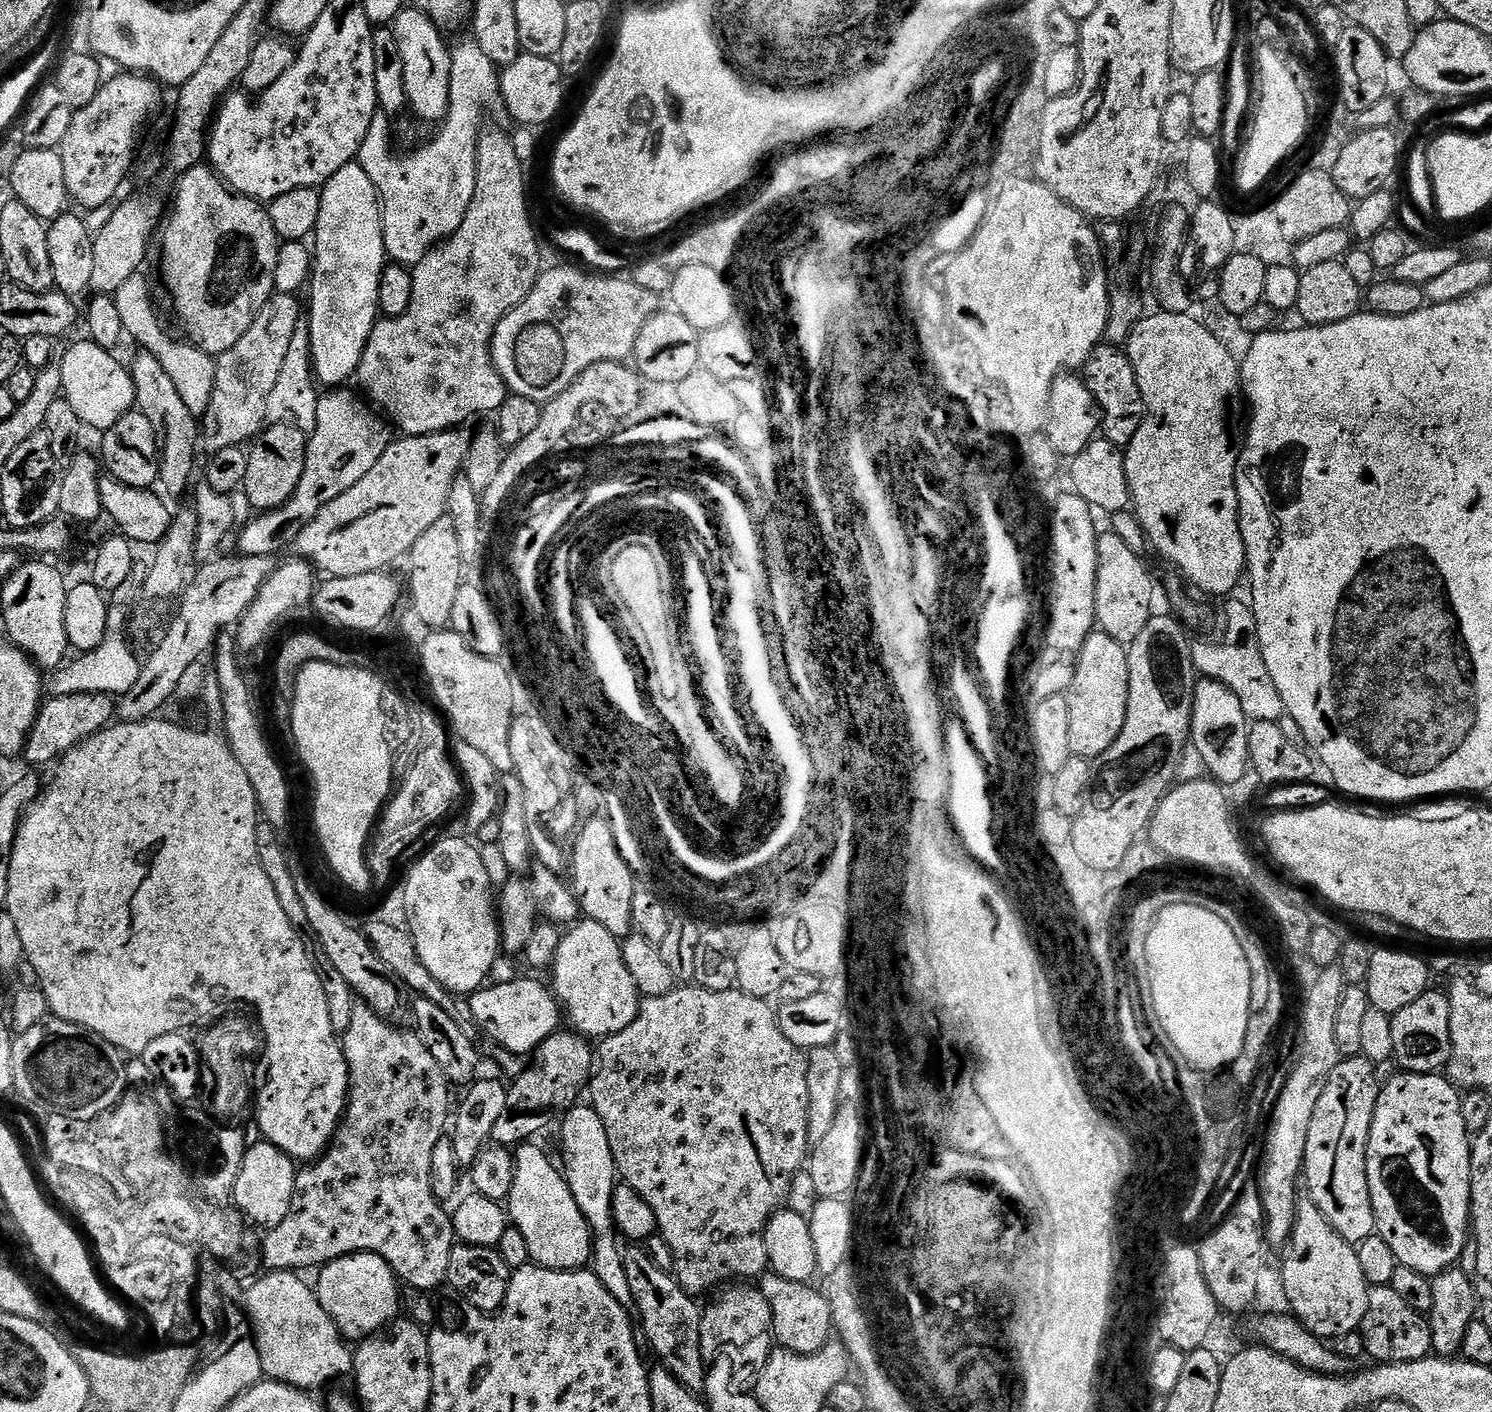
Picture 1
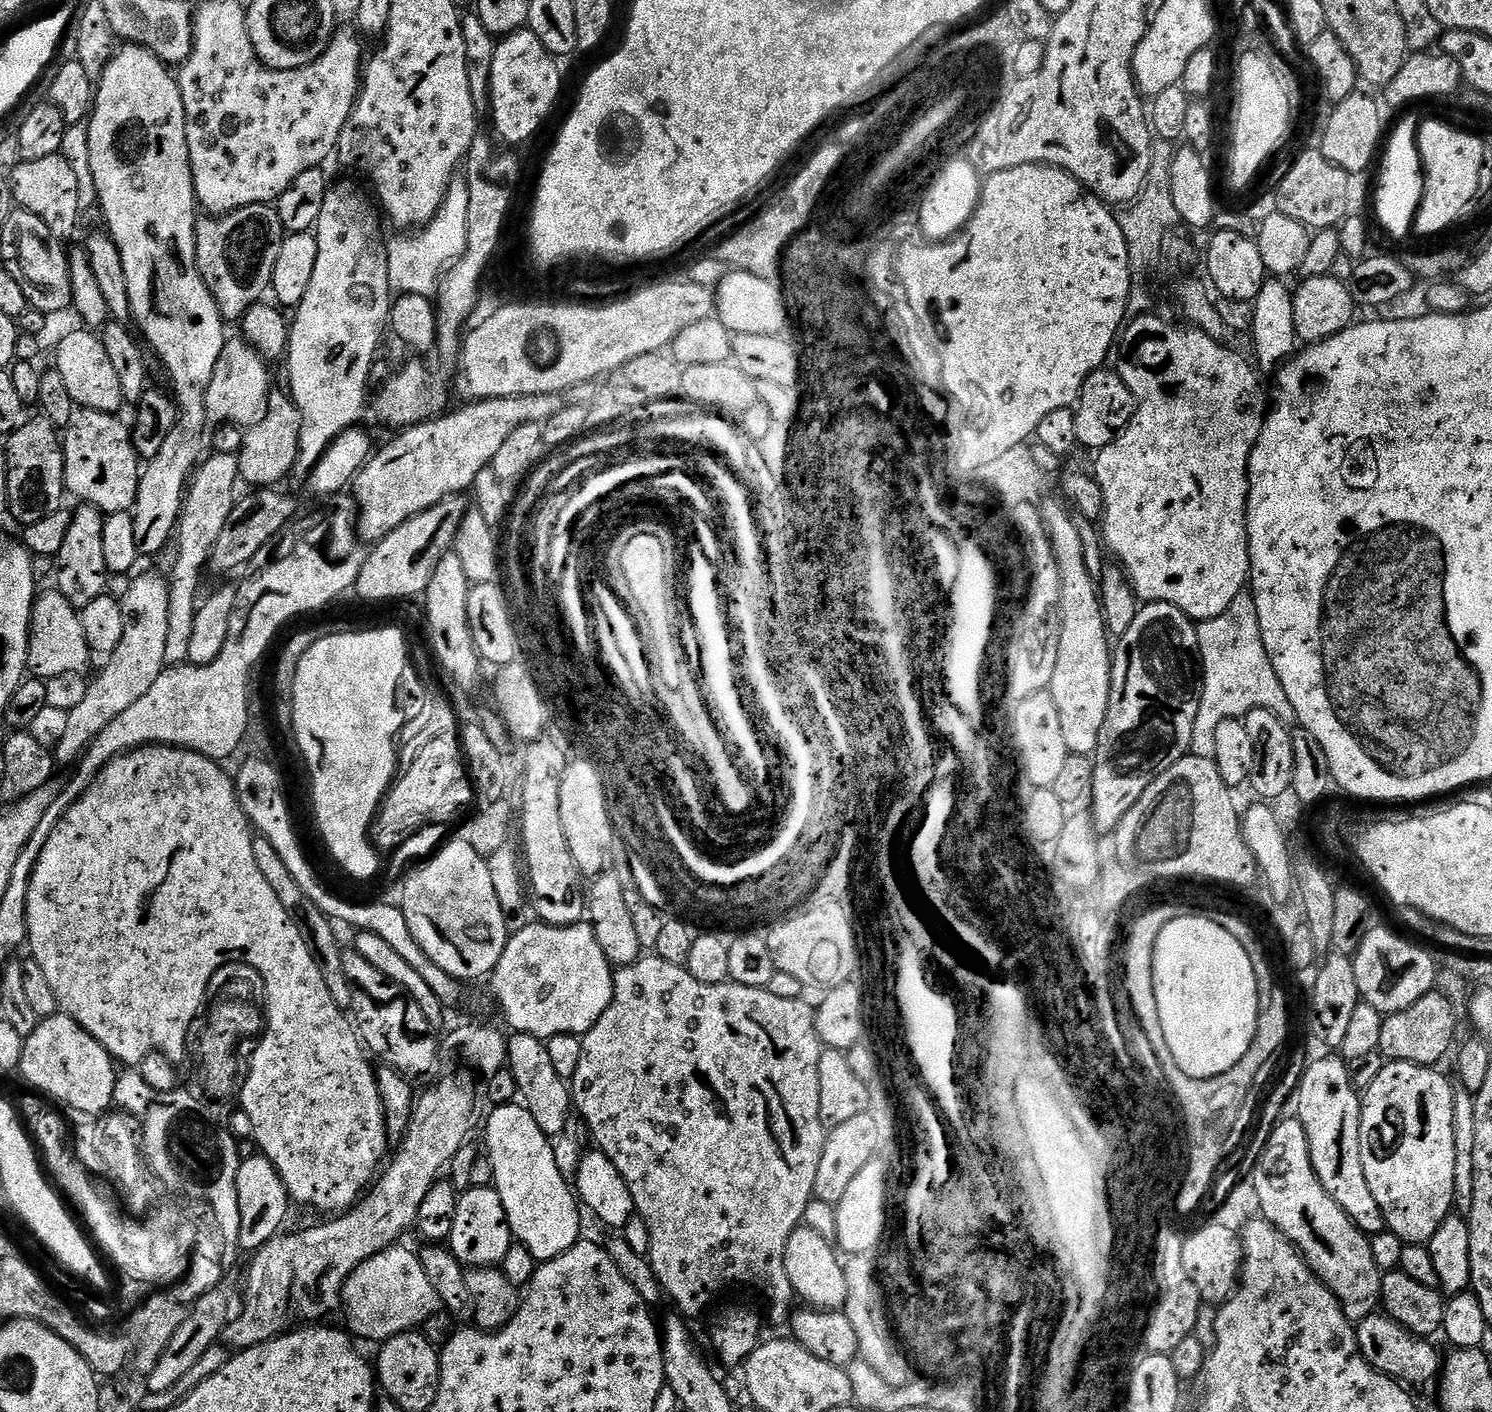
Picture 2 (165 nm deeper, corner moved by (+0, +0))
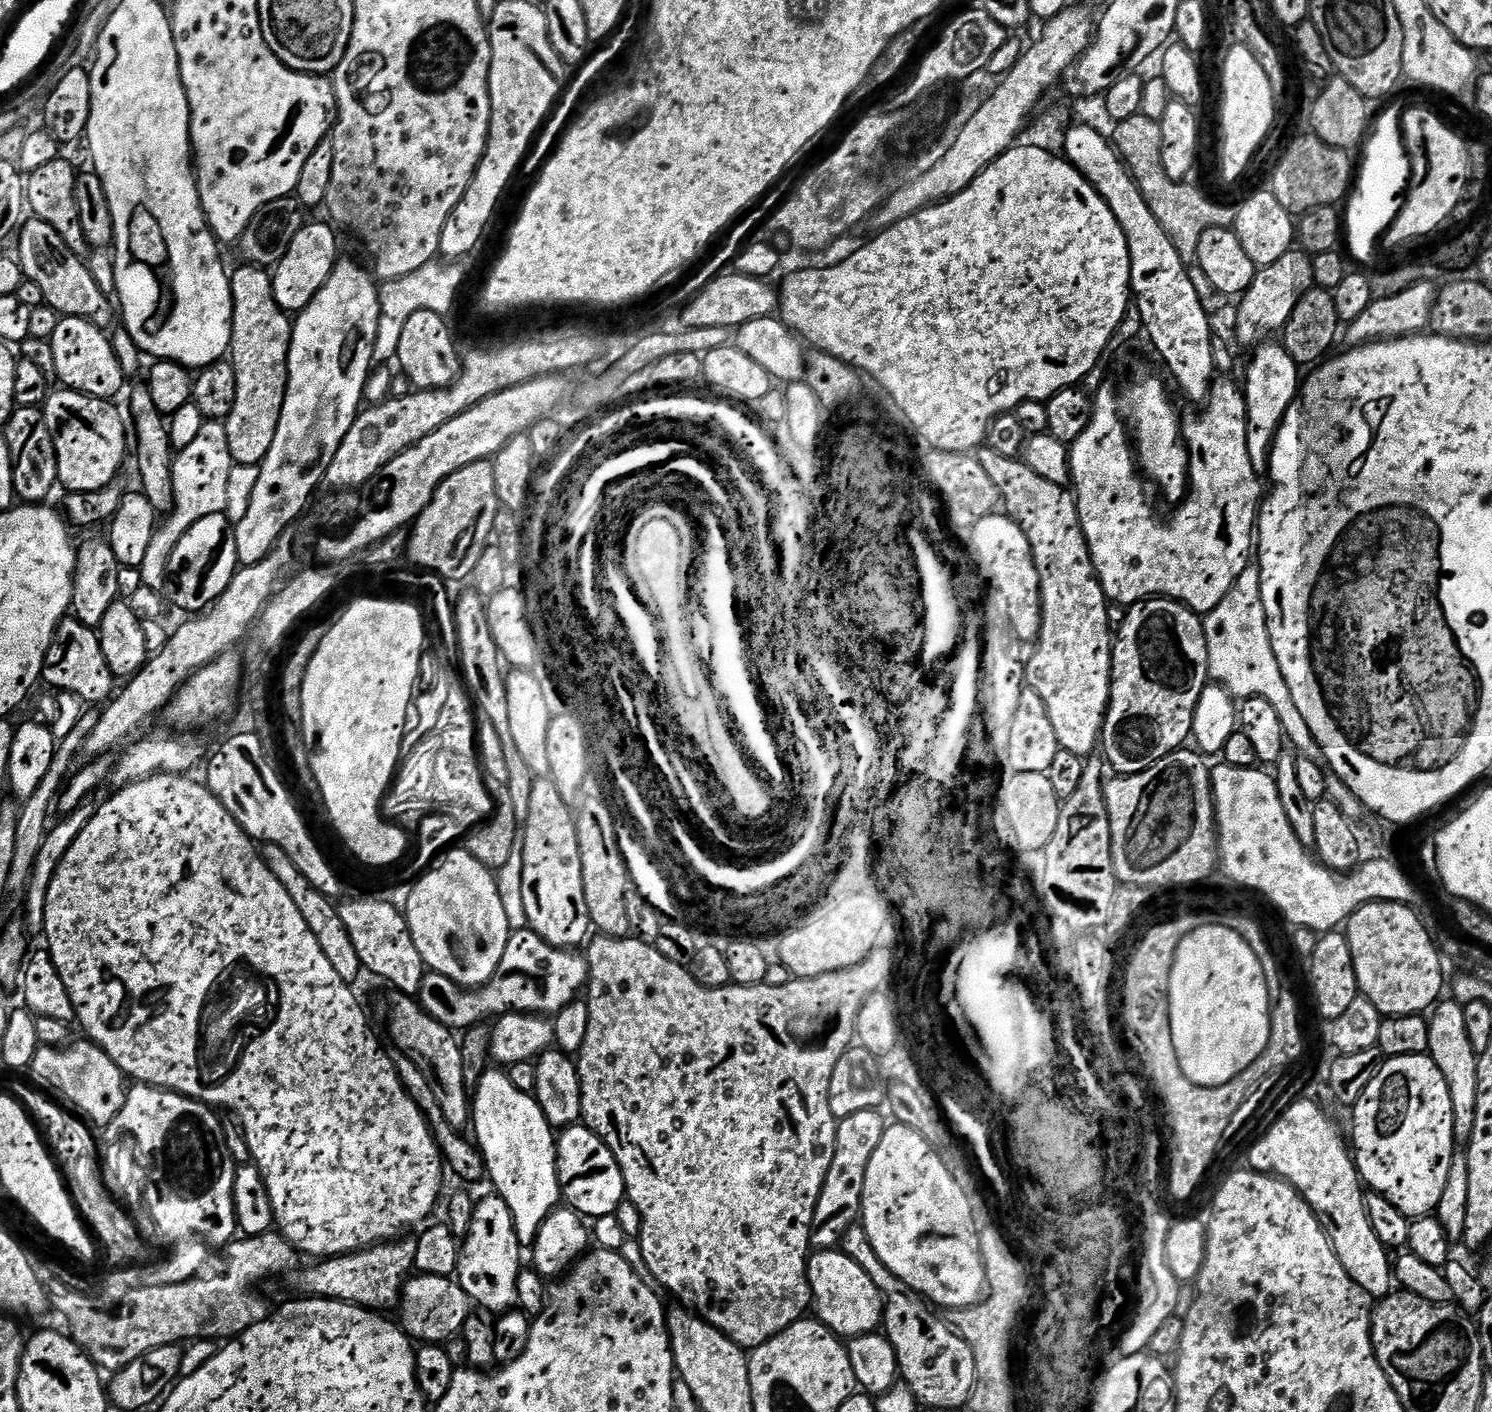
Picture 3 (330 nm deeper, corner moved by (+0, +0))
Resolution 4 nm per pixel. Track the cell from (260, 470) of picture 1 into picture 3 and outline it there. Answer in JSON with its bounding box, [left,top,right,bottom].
[223,266,293,465]

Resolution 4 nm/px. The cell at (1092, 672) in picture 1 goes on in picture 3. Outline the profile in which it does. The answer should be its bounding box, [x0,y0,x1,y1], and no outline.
[975,446,1114,758]

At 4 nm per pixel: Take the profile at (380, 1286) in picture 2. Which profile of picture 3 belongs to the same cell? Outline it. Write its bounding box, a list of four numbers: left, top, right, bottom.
[398,1275,474,1345]

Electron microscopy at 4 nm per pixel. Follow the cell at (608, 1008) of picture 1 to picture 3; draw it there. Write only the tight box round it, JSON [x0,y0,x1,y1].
[418,929,587,1030]

